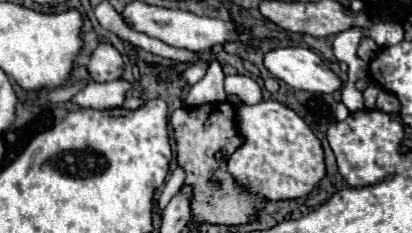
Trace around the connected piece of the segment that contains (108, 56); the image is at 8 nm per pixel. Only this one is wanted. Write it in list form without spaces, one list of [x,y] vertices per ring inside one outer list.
[[[100,43],[98,49],[90,55],[88,73],[94,81],[116,81],[124,73],[124,59],[122,55],[108,43]]]

